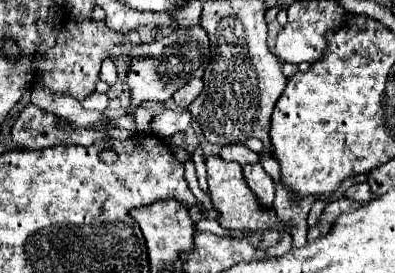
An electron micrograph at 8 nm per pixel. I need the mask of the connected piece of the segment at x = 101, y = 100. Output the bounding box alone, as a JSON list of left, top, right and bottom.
[83,92,109,112]

